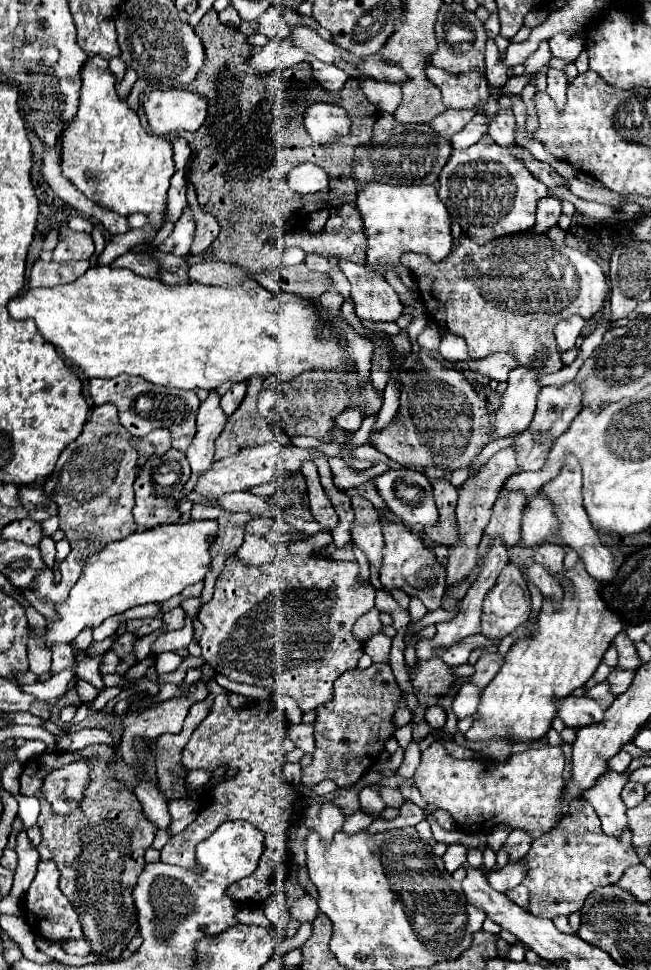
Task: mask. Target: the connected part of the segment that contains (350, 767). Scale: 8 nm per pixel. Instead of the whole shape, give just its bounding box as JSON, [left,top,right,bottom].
[300,663,400,787]

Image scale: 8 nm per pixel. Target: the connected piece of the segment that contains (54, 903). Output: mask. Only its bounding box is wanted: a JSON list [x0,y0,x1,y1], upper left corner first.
[26,863,82,939]

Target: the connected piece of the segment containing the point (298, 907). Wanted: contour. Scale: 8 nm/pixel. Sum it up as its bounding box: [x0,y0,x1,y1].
[285,896,318,938]

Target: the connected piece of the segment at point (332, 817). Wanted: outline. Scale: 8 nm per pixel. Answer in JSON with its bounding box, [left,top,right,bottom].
[304,803,344,845]

